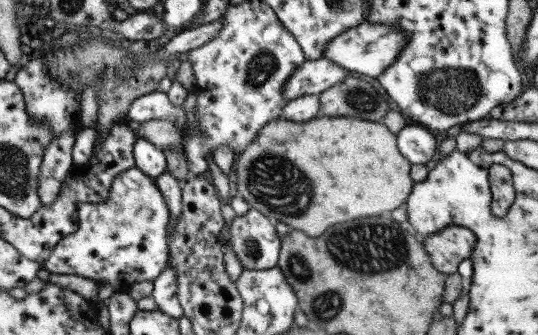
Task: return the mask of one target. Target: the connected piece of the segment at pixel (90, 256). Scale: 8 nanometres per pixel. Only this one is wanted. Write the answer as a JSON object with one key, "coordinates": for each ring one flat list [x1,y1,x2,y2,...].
{"coordinates":[[137,167,130,168,114,178,106,202,78,203,79,227,76,232,60,240,41,264,44,269,55,274,70,274,90,278,100,284,105,280,115,291,127,290,131,285,142,282,154,282,166,270,169,260,169,242,167,224,170,209,166,199,158,188,157,181,144,175]]}

